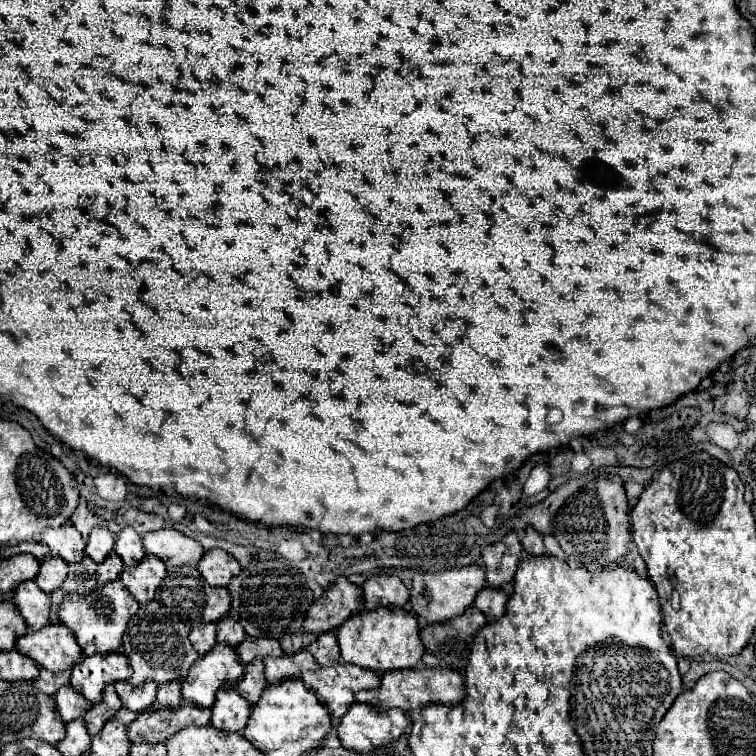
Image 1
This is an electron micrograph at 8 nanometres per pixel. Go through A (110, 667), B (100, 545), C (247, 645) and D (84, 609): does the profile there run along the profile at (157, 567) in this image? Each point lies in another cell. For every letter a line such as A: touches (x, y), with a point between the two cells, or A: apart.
A: apart
B: apart
C: apart
D: touches (129, 591)

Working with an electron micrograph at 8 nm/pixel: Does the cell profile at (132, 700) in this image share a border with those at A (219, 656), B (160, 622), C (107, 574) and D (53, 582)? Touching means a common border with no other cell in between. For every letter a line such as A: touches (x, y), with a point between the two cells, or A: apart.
A: apart
B: touches (142, 682)
C: apart
D: apart

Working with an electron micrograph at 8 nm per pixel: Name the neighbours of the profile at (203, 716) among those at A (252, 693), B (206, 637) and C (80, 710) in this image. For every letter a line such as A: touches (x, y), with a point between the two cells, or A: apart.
A: apart
B: apart
C: apart

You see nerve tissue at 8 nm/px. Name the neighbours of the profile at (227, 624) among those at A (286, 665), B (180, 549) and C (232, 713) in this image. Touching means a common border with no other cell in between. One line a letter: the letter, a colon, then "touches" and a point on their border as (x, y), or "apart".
A: apart
B: apart
C: apart

